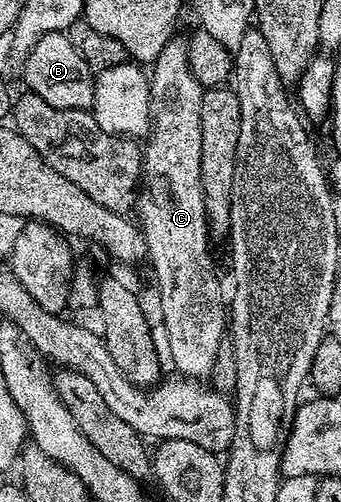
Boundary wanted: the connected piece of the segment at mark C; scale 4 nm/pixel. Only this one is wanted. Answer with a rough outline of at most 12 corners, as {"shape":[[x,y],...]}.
{"shape":[[187,40],[150,81],[136,222],[179,376],[228,335]]}

